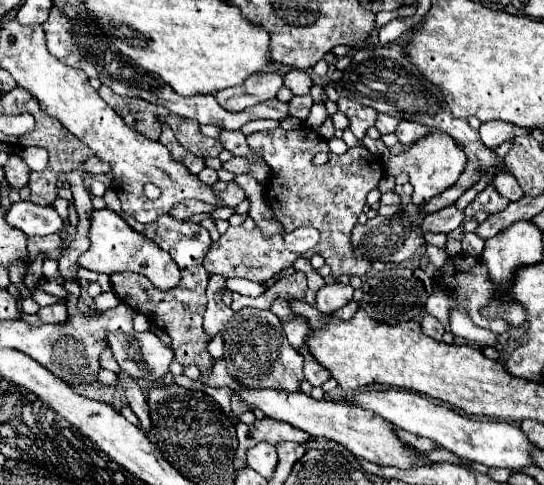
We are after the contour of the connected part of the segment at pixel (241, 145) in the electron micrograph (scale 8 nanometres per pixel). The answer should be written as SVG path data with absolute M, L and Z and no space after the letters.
M223 129L218 139L225 146L225 150L233 152L235 156L249 156L253 160L261 158L259 154L255 154L255 152L249 150L245 135L240 133L240 131L227 131Z

